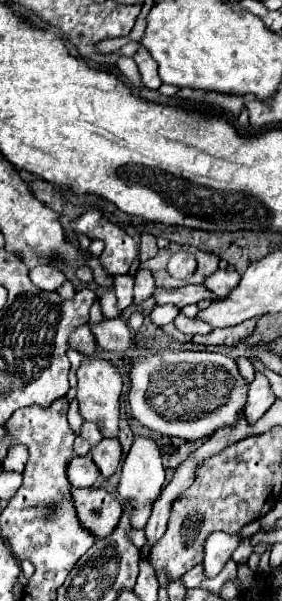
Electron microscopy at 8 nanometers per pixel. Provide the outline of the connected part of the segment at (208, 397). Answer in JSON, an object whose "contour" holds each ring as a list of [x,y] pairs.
{"contour":[[[121,318],[105,320],[91,330],[101,350],[127,364],[131,378],[127,394],[131,414],[145,428],[163,436],[199,440],[209,438],[219,428],[235,426],[241,418],[247,404],[249,382],[239,374],[235,360],[229,356],[205,350],[155,350],[137,346],[129,326]]]}

